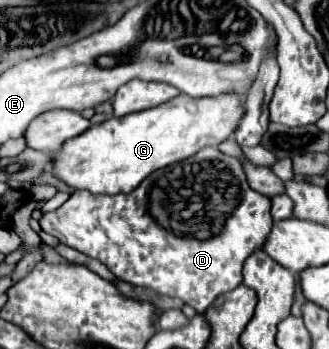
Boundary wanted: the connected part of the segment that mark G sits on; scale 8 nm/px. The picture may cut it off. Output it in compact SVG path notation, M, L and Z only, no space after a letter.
M178 95L176 99L152 107L148 111L138 111L136 115L126 117L110 117L108 121L100 125L92 125L88 131L78 135L76 139L68 139L60 151L50 153L52 157L52 173L64 181L66 185L74 189L88 189L92 195L116 195L116 193L130 193L134 191L150 173L178 163L182 159L188 159L190 155L196 155L204 147L216 147L218 143L232 137L238 121L242 117L242 105L240 97L236 95L218 95L218 97L188 97Z

